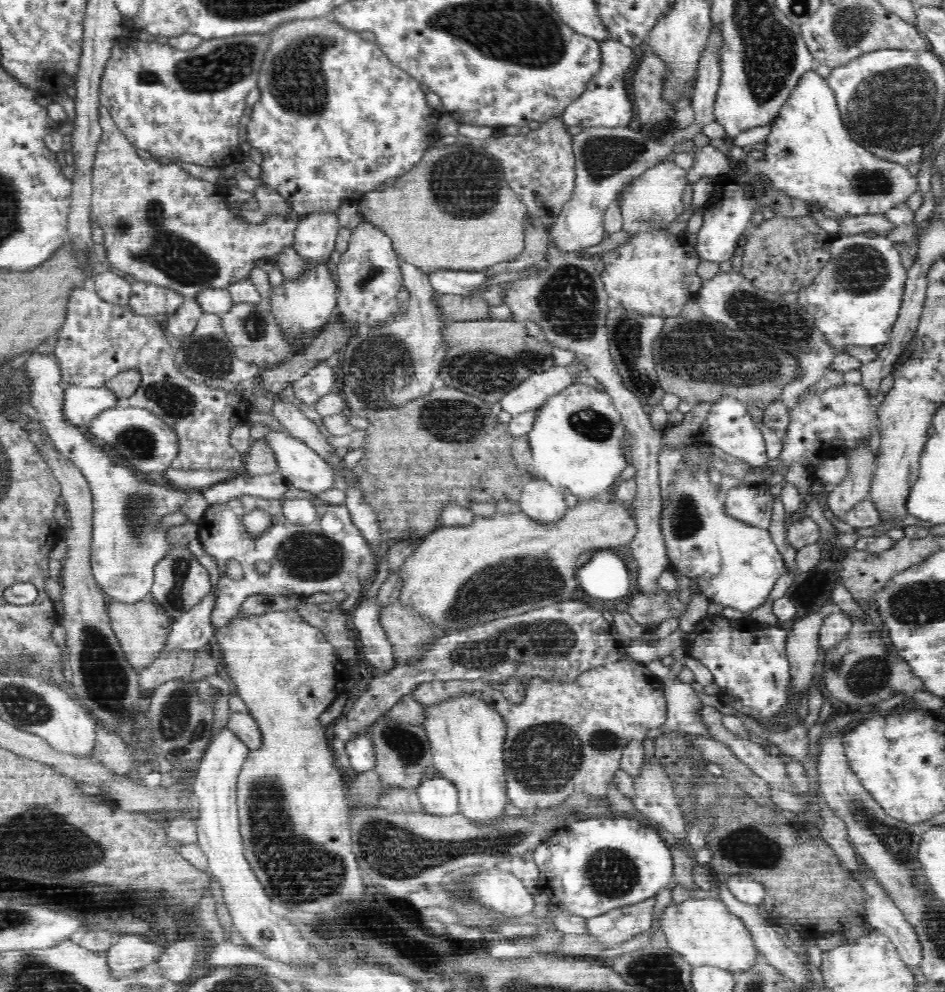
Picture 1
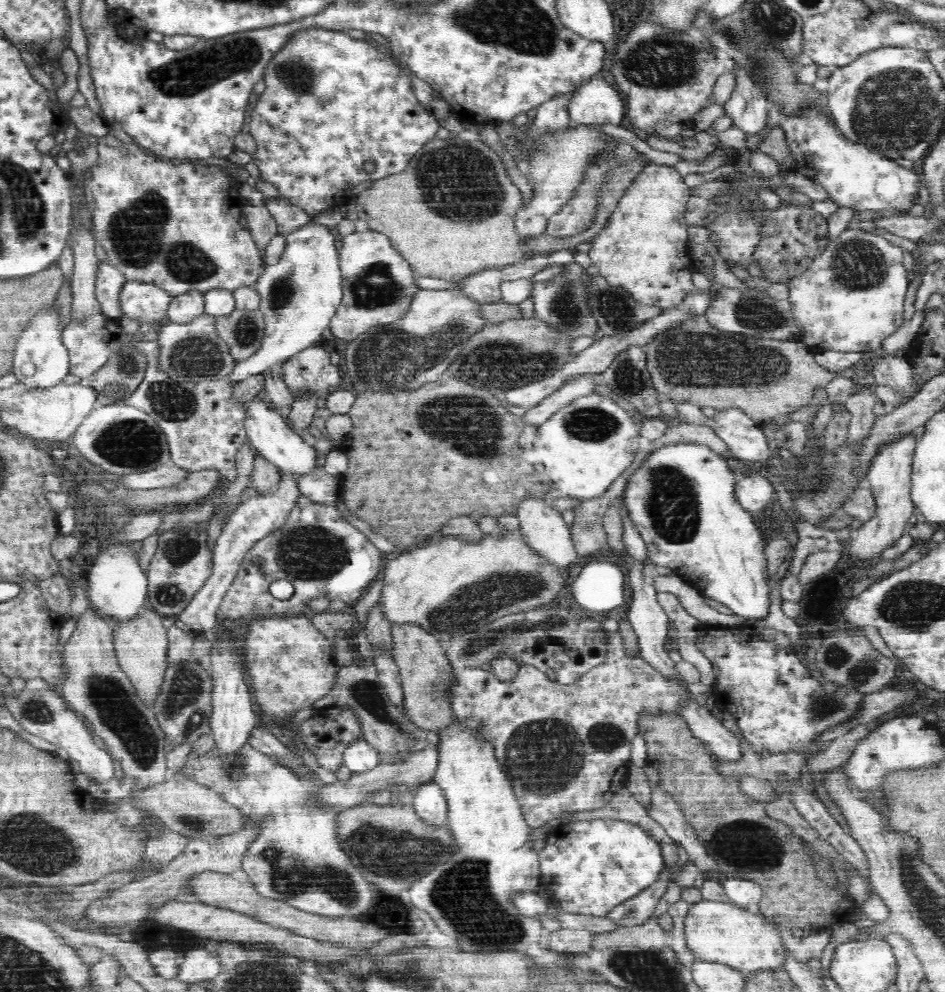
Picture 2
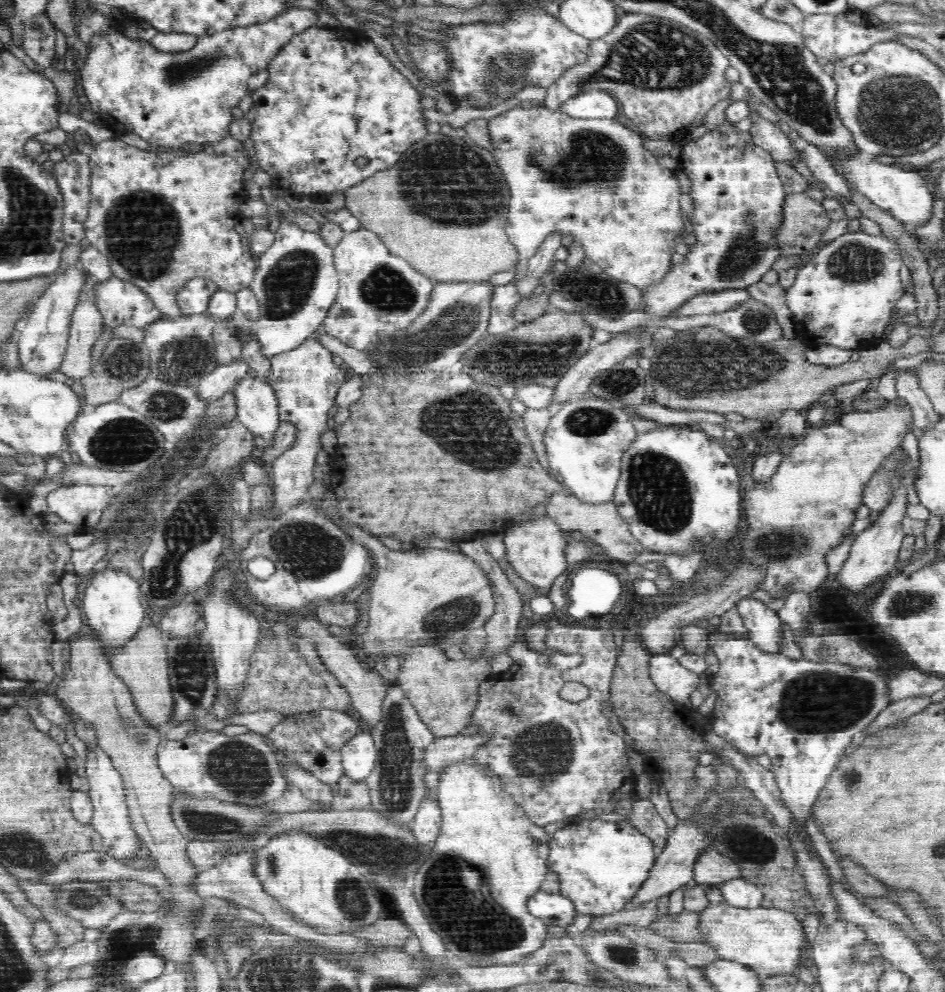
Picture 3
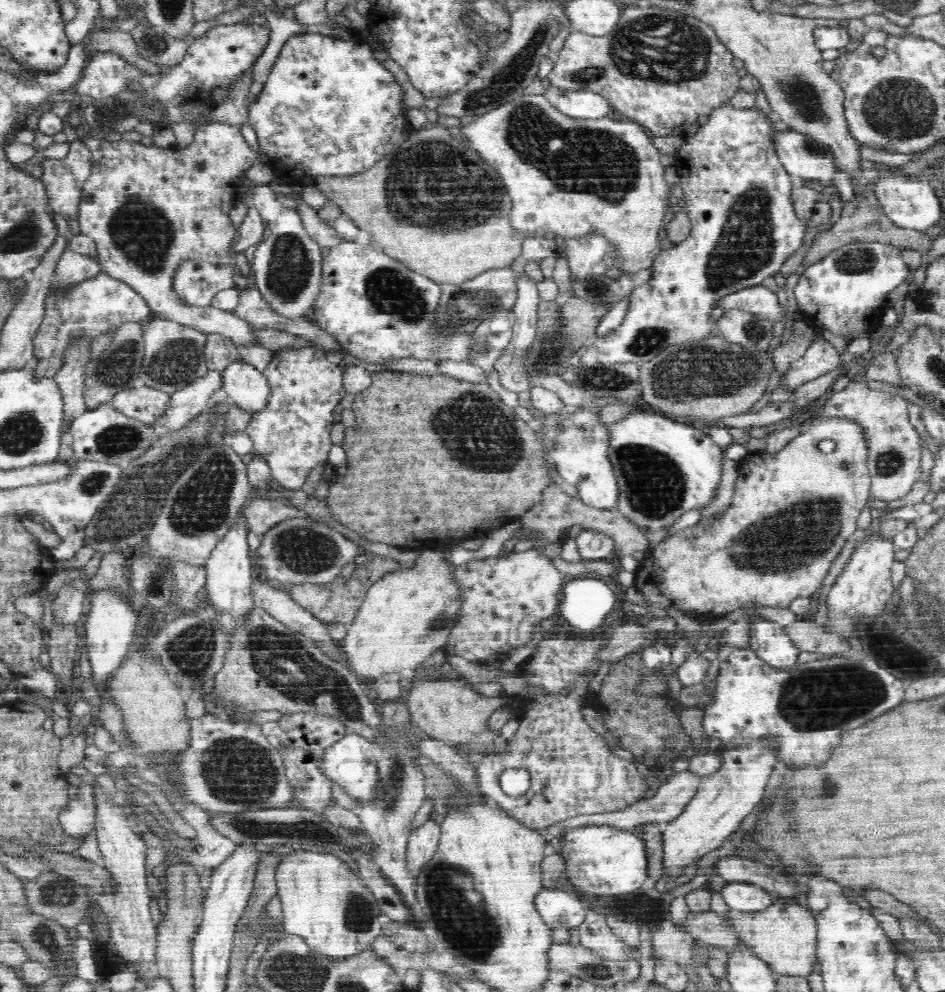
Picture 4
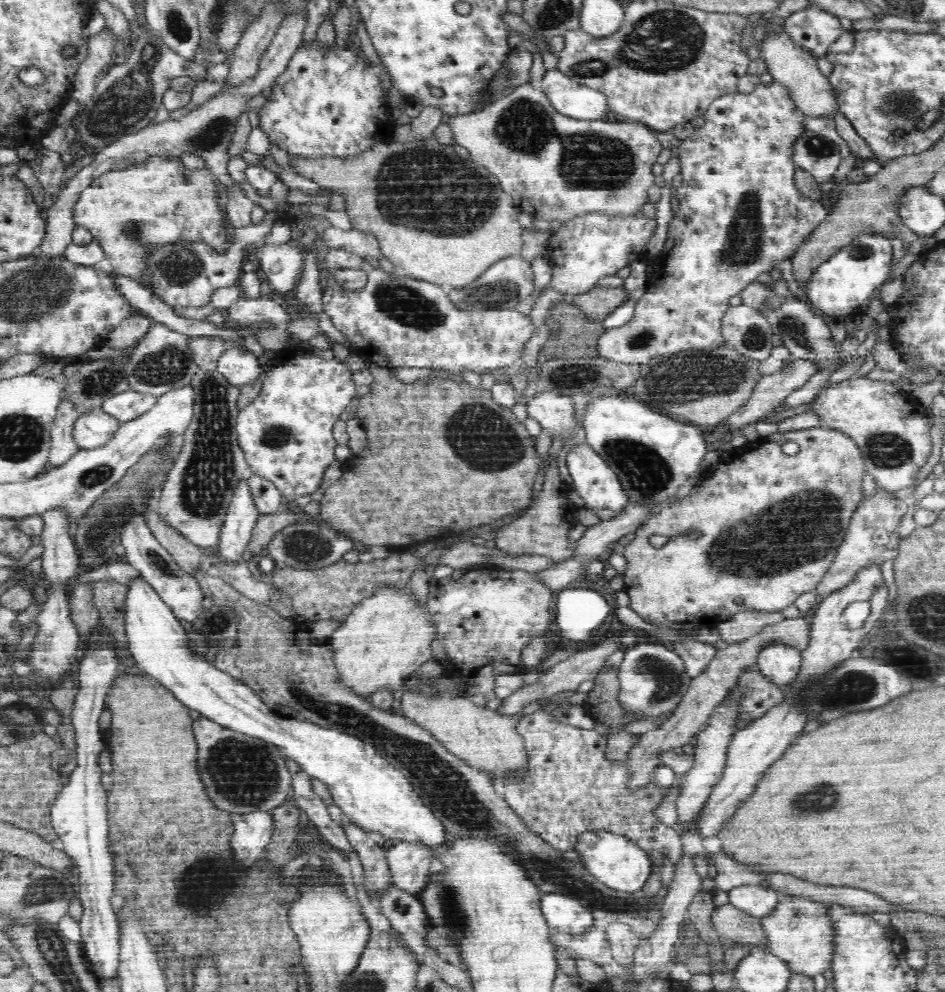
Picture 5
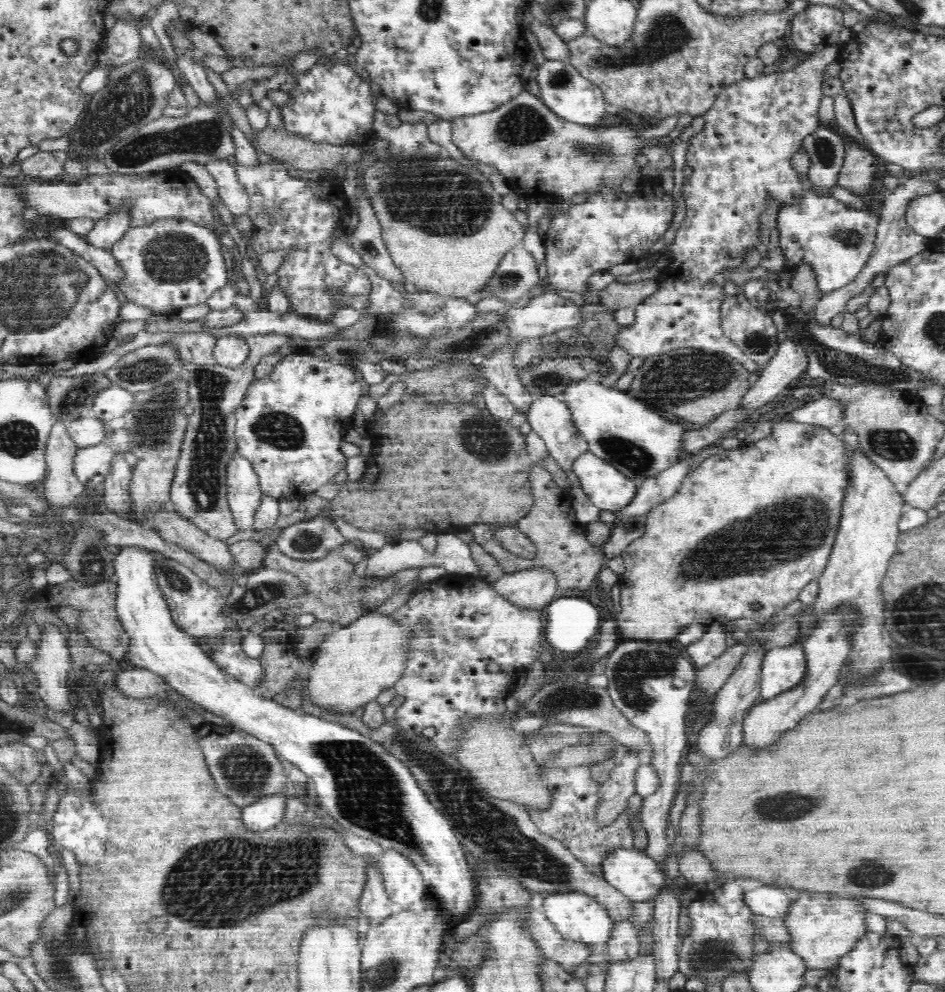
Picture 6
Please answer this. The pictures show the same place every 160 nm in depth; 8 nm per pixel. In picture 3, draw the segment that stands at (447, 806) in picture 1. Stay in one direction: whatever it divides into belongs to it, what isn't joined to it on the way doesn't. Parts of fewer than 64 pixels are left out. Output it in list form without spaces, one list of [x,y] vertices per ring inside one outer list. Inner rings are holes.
[[[432,797],[422,800],[415,817],[408,825],[418,843],[434,843],[442,826],[442,813],[438,801]]]

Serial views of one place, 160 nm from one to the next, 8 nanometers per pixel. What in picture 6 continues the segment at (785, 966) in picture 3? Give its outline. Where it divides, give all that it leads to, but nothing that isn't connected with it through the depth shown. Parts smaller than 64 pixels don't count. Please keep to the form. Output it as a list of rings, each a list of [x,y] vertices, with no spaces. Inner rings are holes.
[[[804,891],[800,898],[790,903],[783,916],[784,926],[790,935],[790,942],[785,946],[802,957],[809,970],[836,967],[842,956],[852,952],[852,948],[857,947],[862,936],[868,934],[864,913],[864,905],[853,897]]]

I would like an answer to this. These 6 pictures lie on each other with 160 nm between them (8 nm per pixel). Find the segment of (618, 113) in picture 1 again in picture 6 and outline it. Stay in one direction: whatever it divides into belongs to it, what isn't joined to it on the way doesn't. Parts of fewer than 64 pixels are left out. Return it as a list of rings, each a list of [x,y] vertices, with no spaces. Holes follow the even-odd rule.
[[[567,59],[546,60],[536,69],[535,74],[543,104],[559,118],[590,126],[606,116],[607,103],[602,89],[593,81],[586,80]]]

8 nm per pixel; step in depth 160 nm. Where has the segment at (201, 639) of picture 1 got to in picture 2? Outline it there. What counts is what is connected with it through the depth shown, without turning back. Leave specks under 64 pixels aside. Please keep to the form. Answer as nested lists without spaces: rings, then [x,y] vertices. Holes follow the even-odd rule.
[[[282,472],[281,482],[275,490],[266,495],[252,496],[236,507],[234,513],[226,521],[222,534],[215,542],[215,549],[213,550],[214,568],[210,578],[194,594],[186,609],[170,620],[173,624],[180,627],[186,634],[190,633],[194,639],[198,635],[205,635],[206,632],[216,628],[216,620],[220,617],[219,607],[232,585],[242,559],[256,542],[267,538],[276,529],[286,525],[286,520],[292,512],[294,503],[302,496],[298,491],[298,479],[300,479],[298,473]]]

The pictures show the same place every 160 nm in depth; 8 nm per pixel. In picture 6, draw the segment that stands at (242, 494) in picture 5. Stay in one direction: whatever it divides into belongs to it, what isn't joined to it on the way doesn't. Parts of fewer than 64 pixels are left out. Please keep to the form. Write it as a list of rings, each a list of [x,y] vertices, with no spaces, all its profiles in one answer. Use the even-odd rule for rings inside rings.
[[[236,452],[227,465],[227,500],[237,532],[251,530],[264,495],[250,461]]]

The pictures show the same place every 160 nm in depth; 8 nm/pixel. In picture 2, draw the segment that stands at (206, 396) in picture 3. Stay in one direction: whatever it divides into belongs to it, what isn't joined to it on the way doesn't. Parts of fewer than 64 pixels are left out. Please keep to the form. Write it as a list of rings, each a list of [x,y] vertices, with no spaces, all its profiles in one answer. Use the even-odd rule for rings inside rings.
[[[312,220],[294,228],[285,239],[286,246],[280,262],[264,265],[263,273],[254,284],[260,295],[259,309],[264,313],[266,323],[262,346],[256,354],[236,362],[232,374],[228,374],[228,381],[232,384],[277,367],[304,348],[319,343],[340,306],[343,297],[342,273],[339,251],[334,246],[330,228]]]

